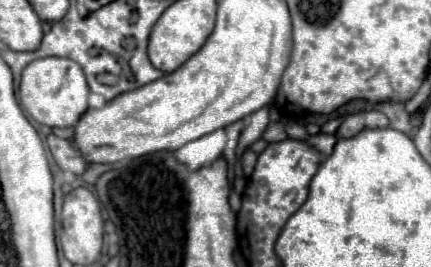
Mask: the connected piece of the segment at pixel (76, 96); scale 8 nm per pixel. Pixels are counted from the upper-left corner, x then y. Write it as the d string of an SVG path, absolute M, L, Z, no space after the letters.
M38 58L30 62L20 80L20 102L24 110L38 122L46 126L68 128L78 122L78 118L88 110L90 88L86 84L80 64L68 58Z

